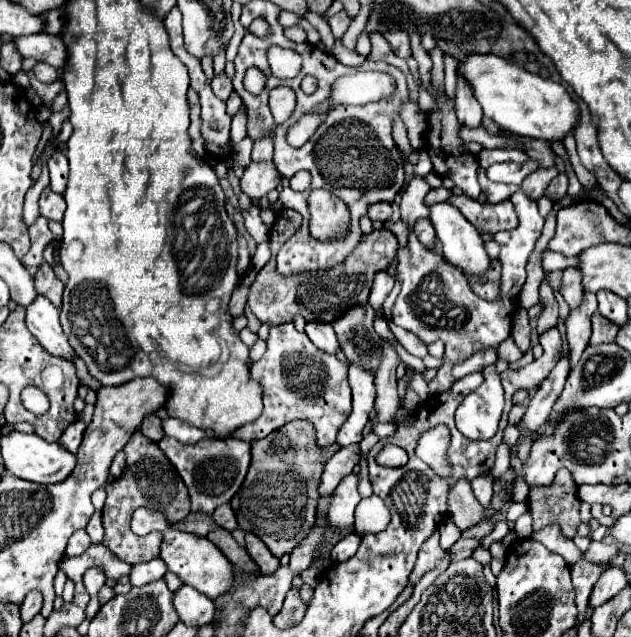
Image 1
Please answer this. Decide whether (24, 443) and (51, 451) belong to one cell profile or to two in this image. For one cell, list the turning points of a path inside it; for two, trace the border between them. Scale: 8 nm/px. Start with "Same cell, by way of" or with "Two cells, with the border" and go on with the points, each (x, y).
Same cell, by way of (38, 447)

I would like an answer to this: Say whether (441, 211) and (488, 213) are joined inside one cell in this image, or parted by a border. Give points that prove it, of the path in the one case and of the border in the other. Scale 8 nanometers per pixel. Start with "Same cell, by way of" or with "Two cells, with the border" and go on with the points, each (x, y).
Two cells, with the border (448, 201), (456, 206), (468, 219), (468, 222), (471, 222), (476, 227), (476, 230), (481, 233)

